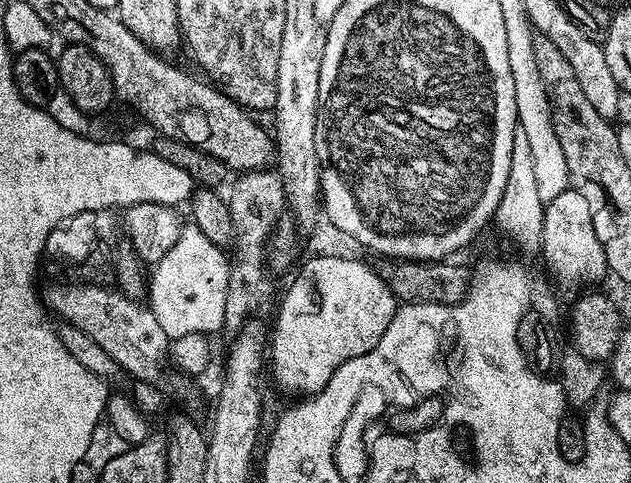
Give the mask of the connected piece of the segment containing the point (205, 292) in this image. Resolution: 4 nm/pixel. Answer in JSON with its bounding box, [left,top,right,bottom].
[146,223,230,338]

